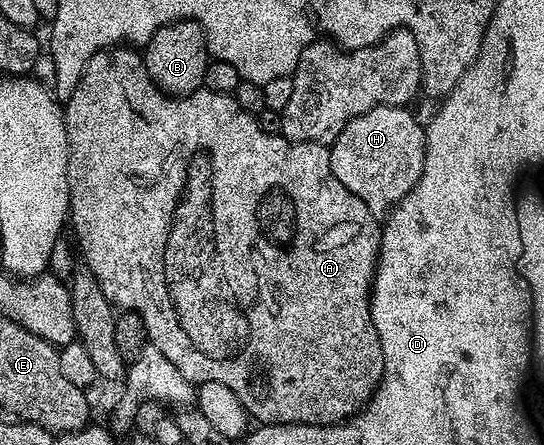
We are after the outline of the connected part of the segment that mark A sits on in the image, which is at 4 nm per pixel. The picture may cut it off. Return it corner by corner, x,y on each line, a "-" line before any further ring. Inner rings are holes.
119,44
113,48
101,50
98,54
93,54
88,60
86,71
82,73
80,84
72,92
72,96
65,99
64,113
66,115
66,131
68,132
68,144
70,145
70,155
68,156
68,184
70,185
70,212
68,215
69,225
74,225
73,237
76,239
77,249
82,249
80,258
84,261
85,269
92,271
104,296
115,307
123,311
135,310
144,320
144,328
148,328
150,337
149,345
160,348
176,368
180,368
182,375
192,383
201,384
203,382
215,382
216,384
228,384
236,396
244,404
246,413
258,424
269,424
272,426
291,426
300,424
301,426
336,426
345,423
347,418
354,417
363,406
369,402
371,396
378,391
378,385
384,372
384,352
380,344
380,336
376,332
376,324
372,324
372,312
370,311
370,288
374,285
374,269
378,266
378,249
382,243
382,226
376,215
360,200
360,196
352,196
340,180
332,172
330,163
330,151
321,142
290,142
287,138
279,134
269,134
264,132
258,122
257,117
244,108
234,99
233,94
221,94
212,92
205,88
193,90
190,94
181,96
171,96
163,94
162,89
156,85
146,74
146,65
142,63
142,54
137,49
126,44

